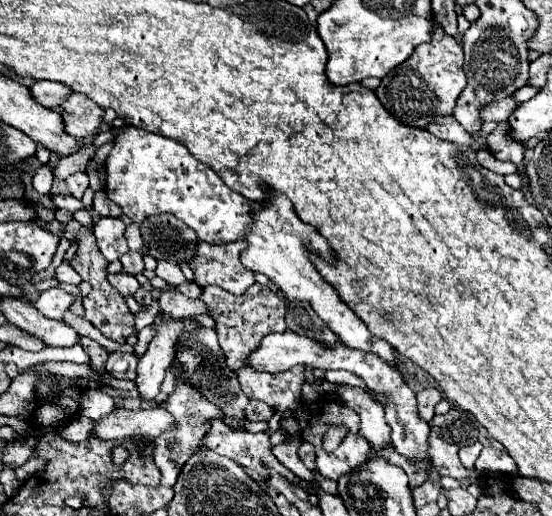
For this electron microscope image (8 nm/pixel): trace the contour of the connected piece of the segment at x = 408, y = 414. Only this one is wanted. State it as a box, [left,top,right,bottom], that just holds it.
[248,331,430,459]

